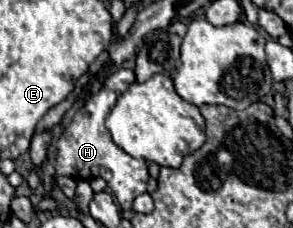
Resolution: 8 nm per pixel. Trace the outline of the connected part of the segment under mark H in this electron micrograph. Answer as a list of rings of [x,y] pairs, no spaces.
[[[117,69],[111,73],[103,85],[103,89],[87,99],[87,103],[75,113],[71,125],[63,131],[63,135],[57,139],[57,155],[55,155],[55,171],[57,175],[69,175],[77,179],[91,179],[91,177],[103,177],[111,191],[117,195],[117,201],[121,209],[131,209],[133,199],[147,191],[147,161],[135,159],[127,155],[123,149],[119,149],[105,127],[105,117],[113,109],[115,101],[121,93],[127,91],[127,87],[135,83],[135,73],[131,69]]]

